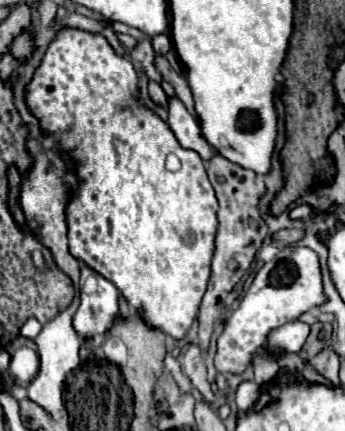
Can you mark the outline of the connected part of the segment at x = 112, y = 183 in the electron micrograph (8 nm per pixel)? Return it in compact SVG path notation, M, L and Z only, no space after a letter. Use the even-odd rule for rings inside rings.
M64 28L46 50L40 68L28 84L26 104L40 118L42 128L58 136L58 154L62 158L72 156L78 164L78 196L66 208L70 254L116 284L146 326L182 340L196 320L210 280L214 234L218 232L218 200L206 178L202 158L194 150L184 150L172 130L130 96L136 82L138 76L132 62L118 56L104 36ZM170 152L182 162L178 172L164 168L164 158Z

